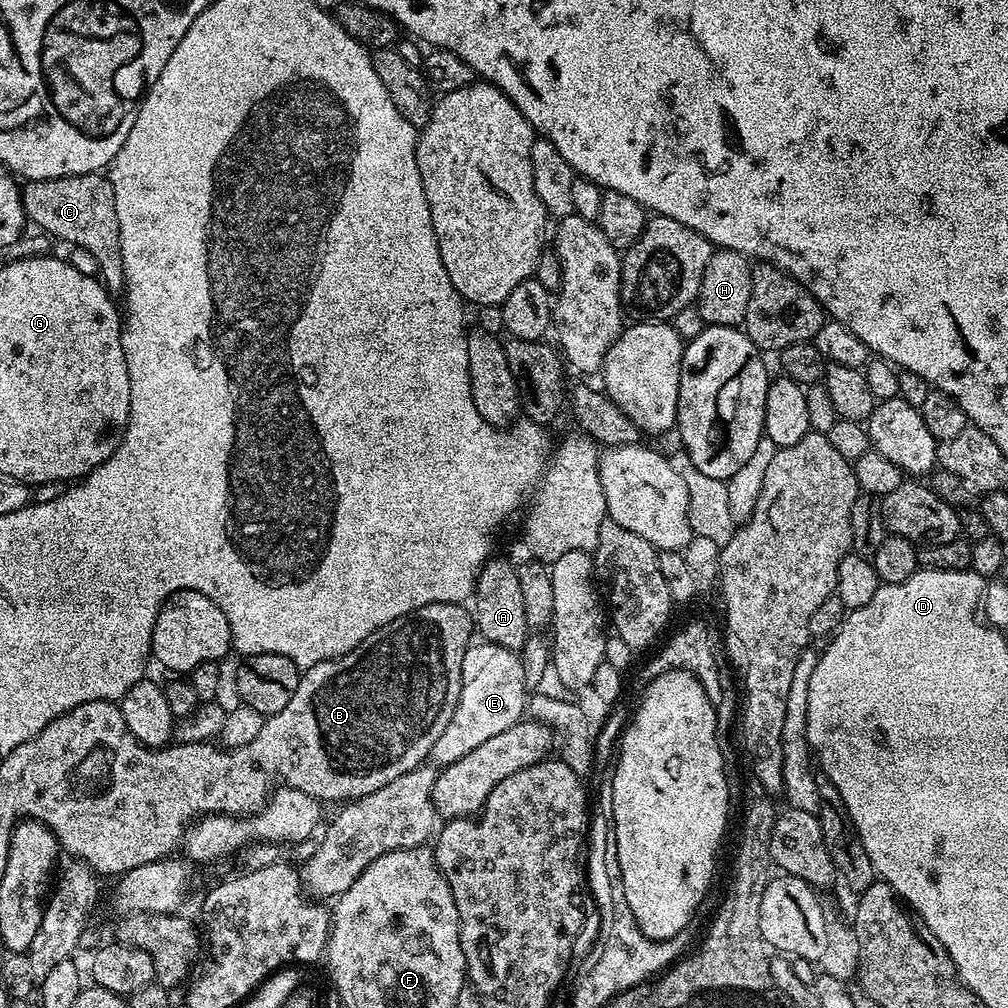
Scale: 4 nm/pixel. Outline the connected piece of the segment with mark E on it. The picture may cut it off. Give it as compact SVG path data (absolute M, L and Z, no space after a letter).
M479 642L469 645L462 660L462 676L460 680L459 706L455 708L451 721L446 724L446 729L439 735L438 742L431 747L429 761L437 767L453 764L463 755L470 753L475 747L480 746L489 738L502 734L510 726L519 723L526 712L528 689L524 684L524 673L519 655L511 648Z

